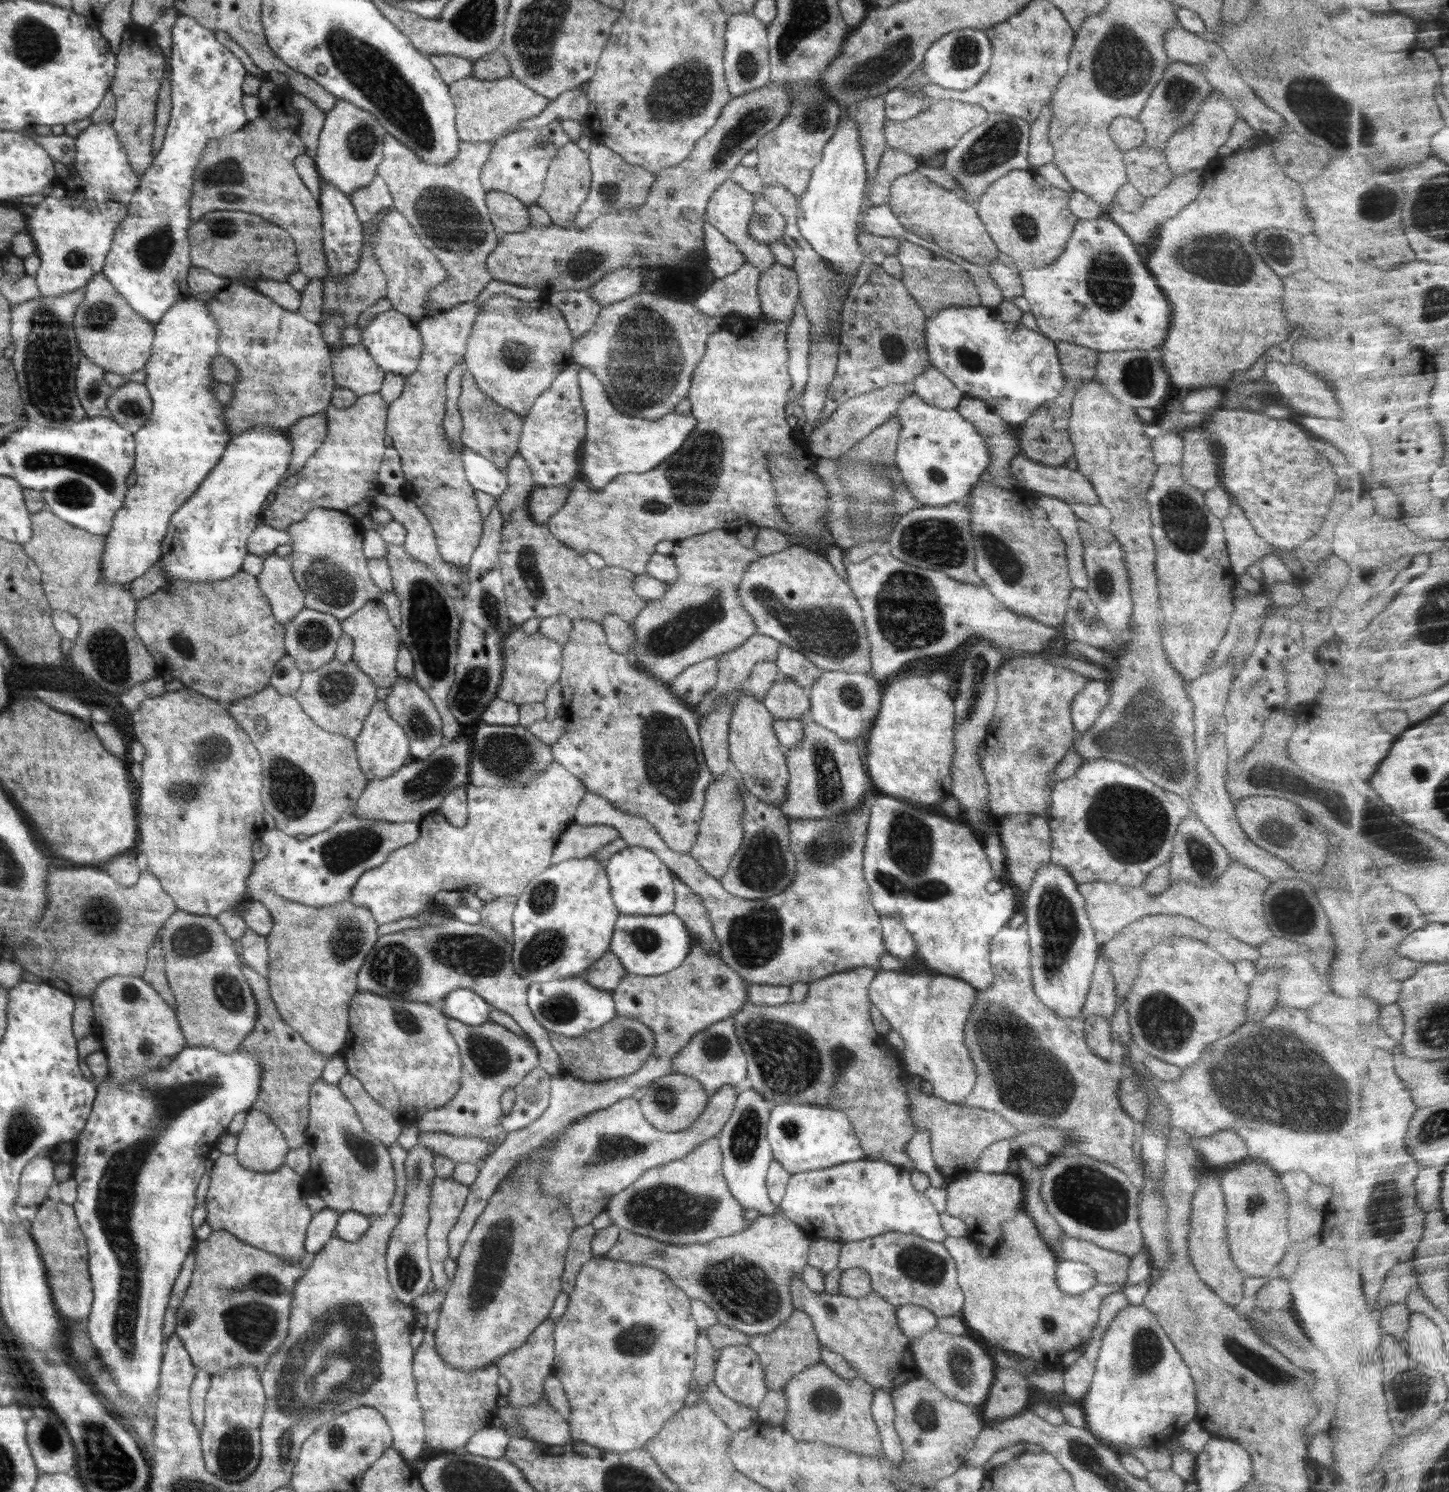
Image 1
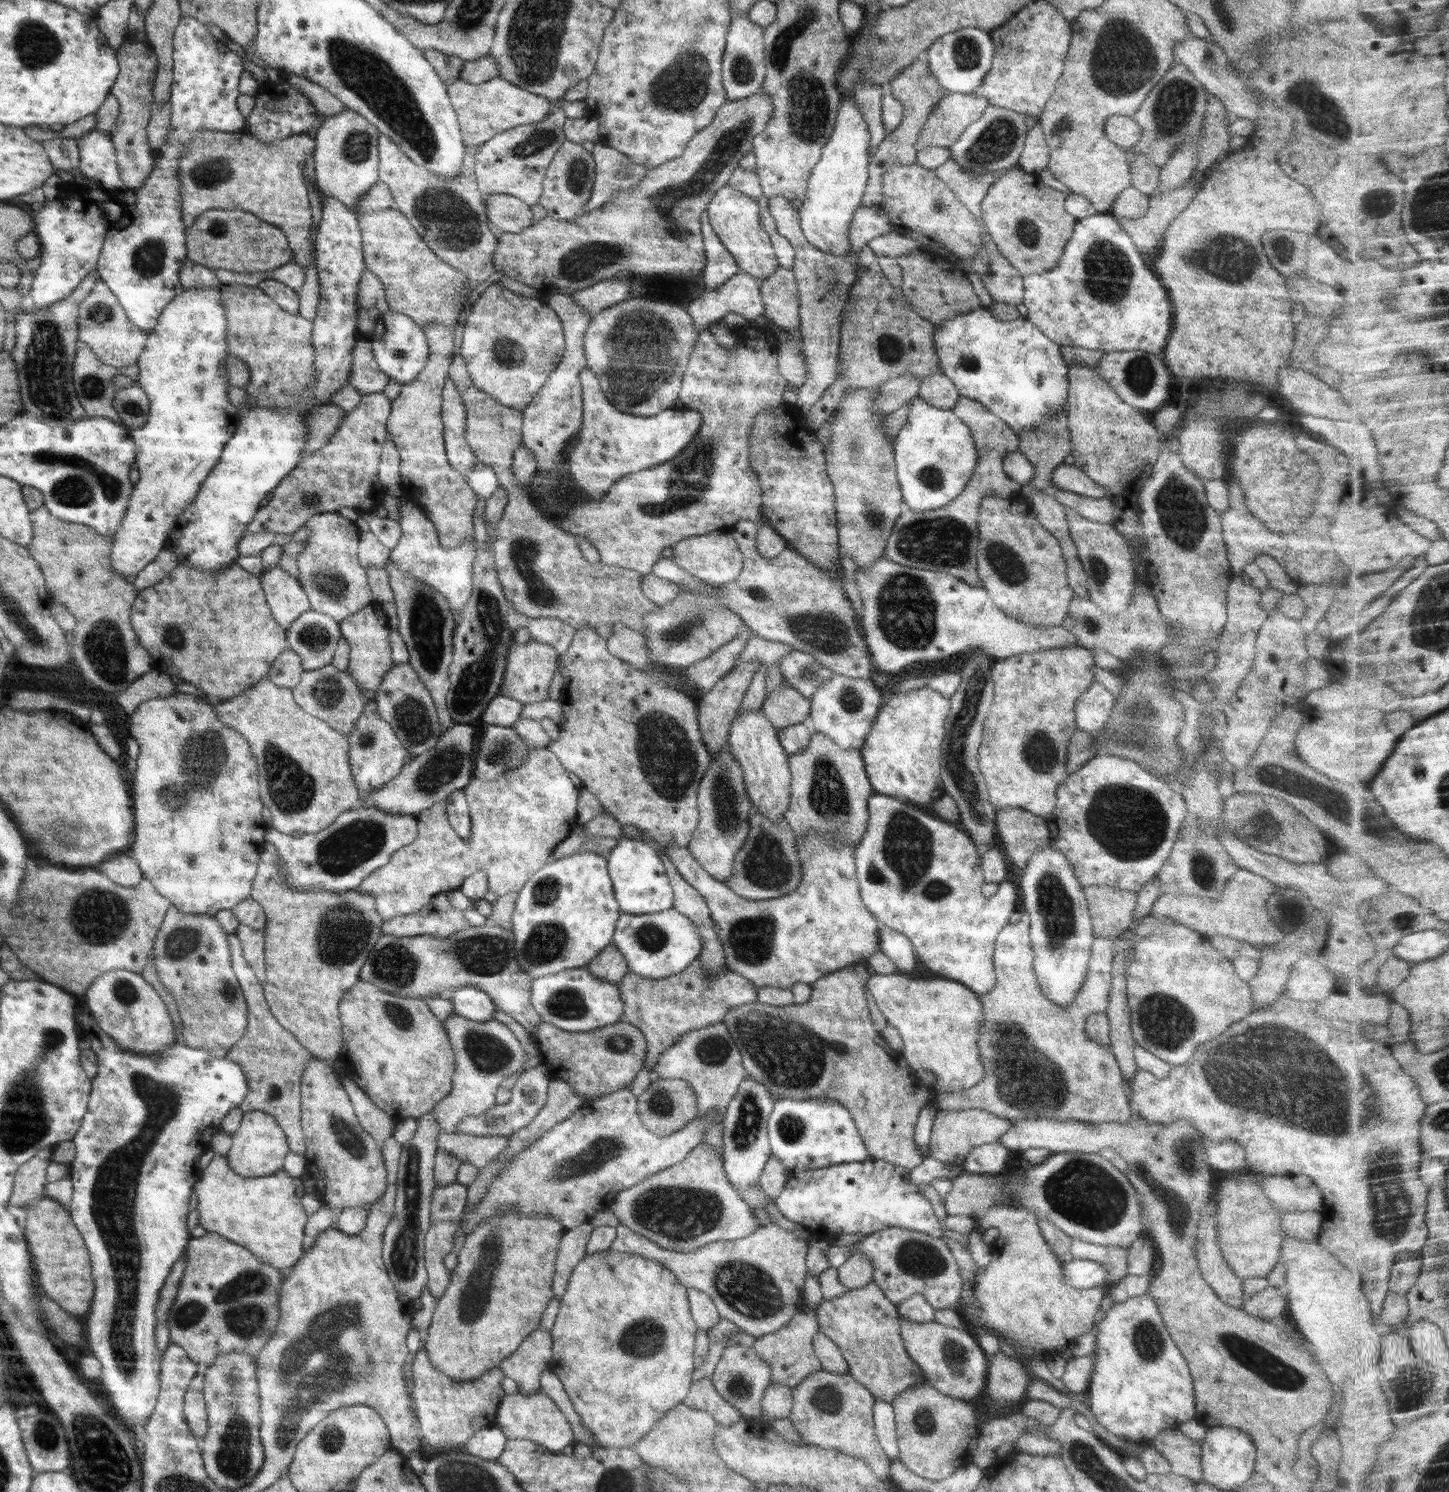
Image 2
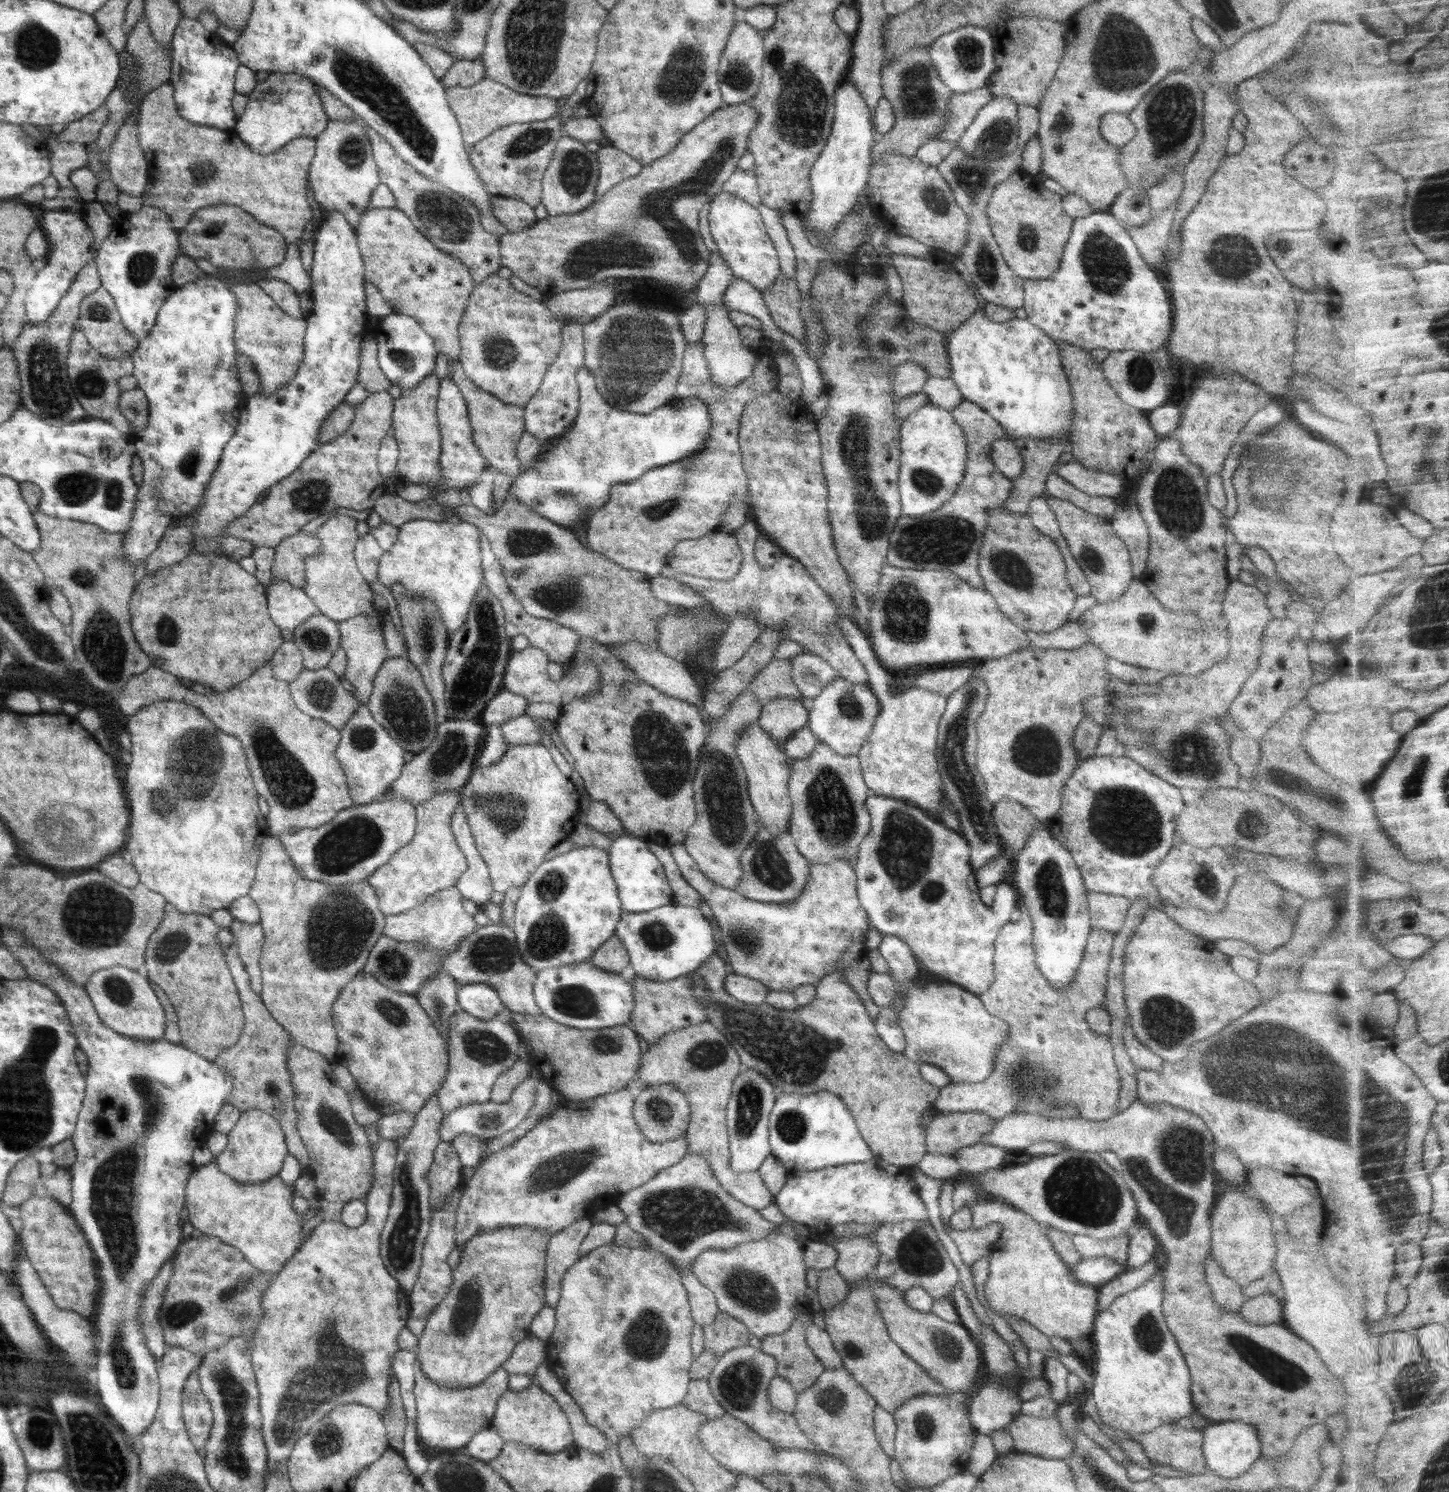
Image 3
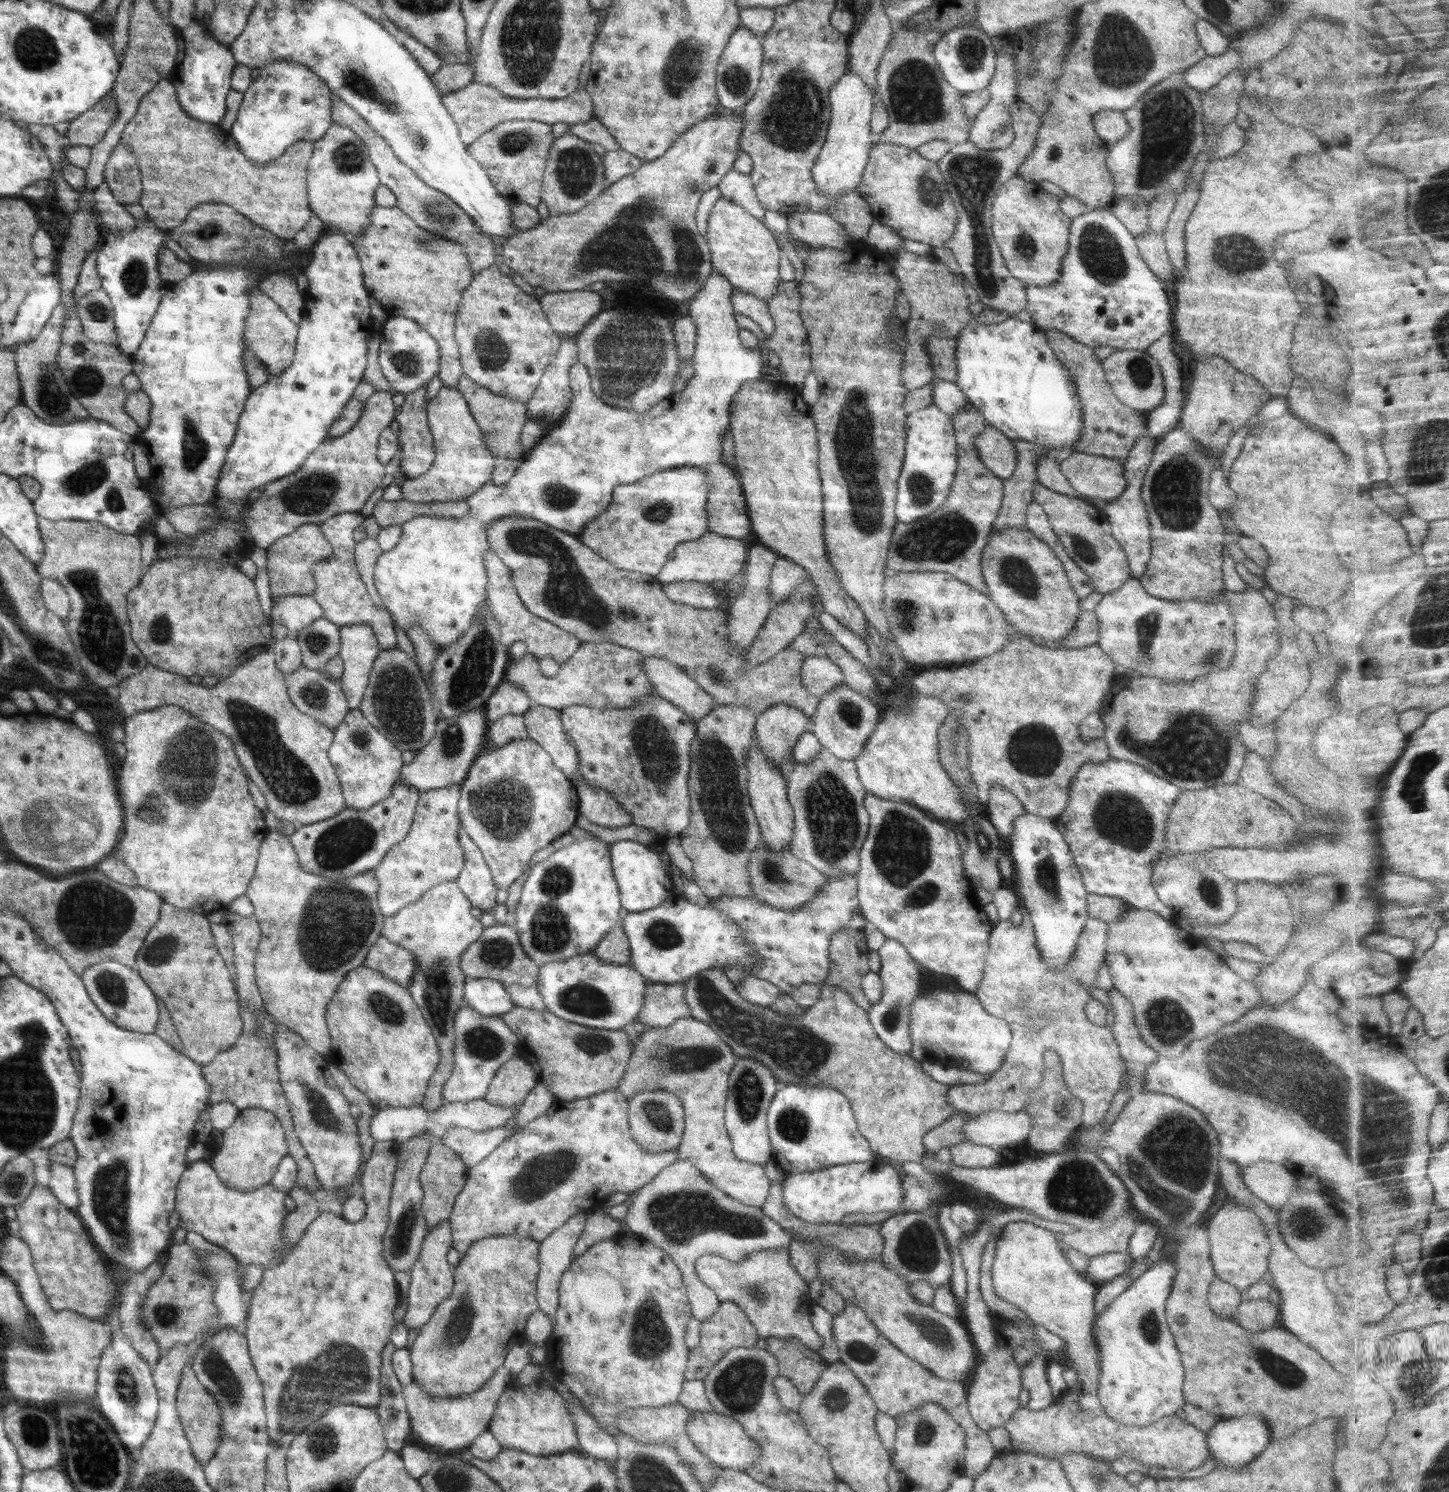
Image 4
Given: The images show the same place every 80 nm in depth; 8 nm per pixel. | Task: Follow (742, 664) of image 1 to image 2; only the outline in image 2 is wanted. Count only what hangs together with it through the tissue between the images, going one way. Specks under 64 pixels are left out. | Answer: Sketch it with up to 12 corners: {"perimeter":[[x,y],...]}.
{"perimeter":[[752,635],[736,663],[778,665],[788,644]]}

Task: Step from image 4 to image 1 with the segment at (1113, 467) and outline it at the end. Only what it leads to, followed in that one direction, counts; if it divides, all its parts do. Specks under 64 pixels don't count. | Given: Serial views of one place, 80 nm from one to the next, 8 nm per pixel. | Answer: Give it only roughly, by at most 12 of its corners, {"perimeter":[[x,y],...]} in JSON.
{"perimeter":[[1021,452],[1009,467],[1023,491],[1099,502],[1077,469],[1045,467]]}

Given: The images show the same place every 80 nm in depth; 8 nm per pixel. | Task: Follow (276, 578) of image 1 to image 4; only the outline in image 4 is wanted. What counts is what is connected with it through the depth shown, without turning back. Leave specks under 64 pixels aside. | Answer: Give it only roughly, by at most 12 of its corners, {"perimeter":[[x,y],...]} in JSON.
{"perimeter":[[311,595],[279,596],[272,622],[297,632],[324,618]]}

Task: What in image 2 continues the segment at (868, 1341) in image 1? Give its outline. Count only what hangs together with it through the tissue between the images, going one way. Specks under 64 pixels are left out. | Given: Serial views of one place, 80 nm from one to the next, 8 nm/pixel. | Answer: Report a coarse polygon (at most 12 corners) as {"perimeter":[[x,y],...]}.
{"perimeter":[[873,1281],[822,1299],[819,1334],[876,1399],[928,1384]]}

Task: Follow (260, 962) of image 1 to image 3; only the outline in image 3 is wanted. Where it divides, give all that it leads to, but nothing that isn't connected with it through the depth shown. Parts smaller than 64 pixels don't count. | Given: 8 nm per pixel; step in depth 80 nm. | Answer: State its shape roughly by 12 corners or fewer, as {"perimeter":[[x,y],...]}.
{"perimeter":[[235,919],[230,931],[253,991],[262,992],[259,924]]}

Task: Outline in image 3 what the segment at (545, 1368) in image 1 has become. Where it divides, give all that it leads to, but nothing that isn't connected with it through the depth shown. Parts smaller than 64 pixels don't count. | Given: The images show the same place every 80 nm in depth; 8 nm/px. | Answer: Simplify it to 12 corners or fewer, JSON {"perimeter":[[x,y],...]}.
{"perimeter":[[529,1335],[501,1365],[530,1375],[547,1362],[547,1344]]}

